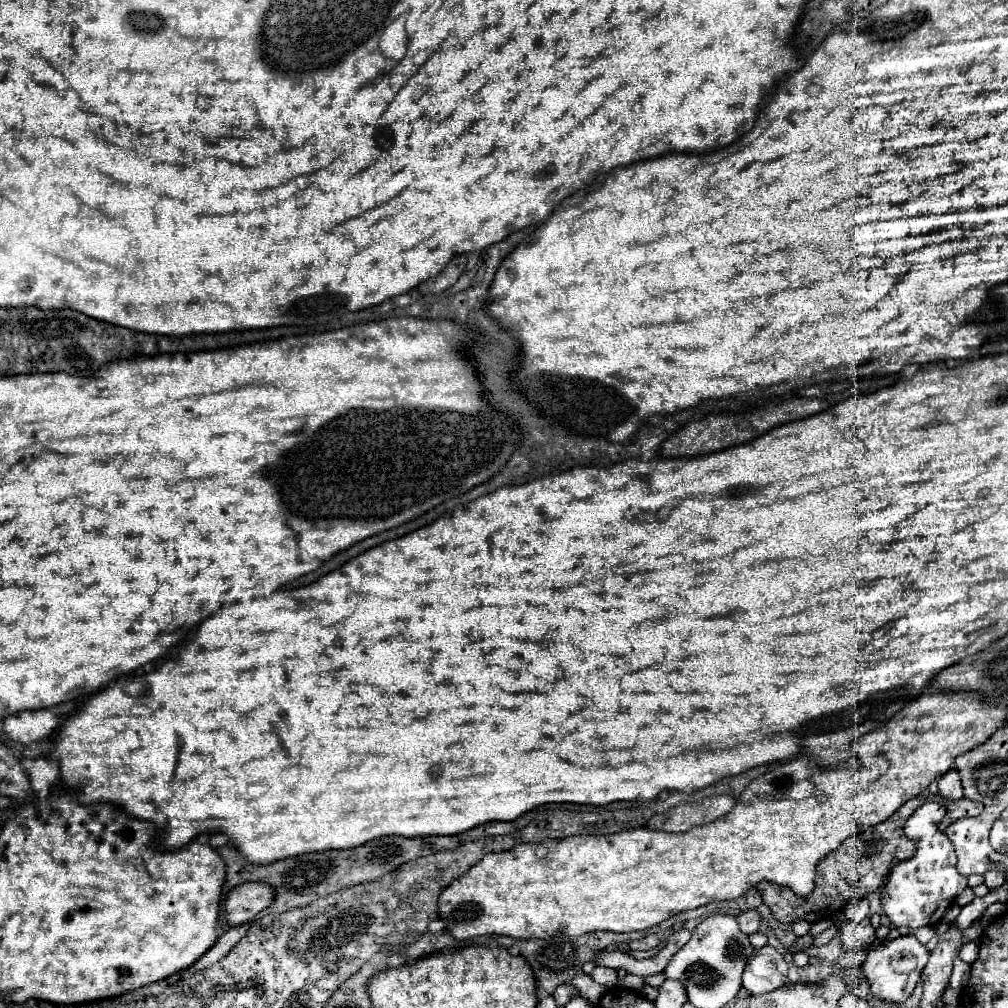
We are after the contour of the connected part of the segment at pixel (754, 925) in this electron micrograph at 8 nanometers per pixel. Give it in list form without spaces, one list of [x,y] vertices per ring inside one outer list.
[[[746,910],[738,916],[738,924],[740,924],[740,930],[744,934],[754,934],[758,932],[758,924],[760,924],[760,914],[758,910]]]

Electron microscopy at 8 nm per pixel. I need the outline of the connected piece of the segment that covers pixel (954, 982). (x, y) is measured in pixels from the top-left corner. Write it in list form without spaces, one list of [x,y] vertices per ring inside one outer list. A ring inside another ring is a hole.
[[[958,954],[954,956],[953,970],[949,982],[950,986],[956,990],[960,990],[967,985],[971,970],[971,965],[961,961],[958,956]]]

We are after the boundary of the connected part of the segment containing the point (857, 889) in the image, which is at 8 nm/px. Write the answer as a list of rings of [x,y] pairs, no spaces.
[[[896,812],[886,822],[876,824],[874,828],[842,842],[842,846],[838,846],[838,850],[834,850],[830,856],[826,856],[818,862],[816,888],[806,898],[800,898],[800,896],[792,894],[790,888],[774,884],[774,882],[760,882],[756,886],[756,890],[760,892],[764,904],[770,908],[772,916],[782,924],[794,924],[798,920],[806,920],[806,922],[814,924],[824,918],[830,918],[830,914],[842,910],[850,900],[864,898],[872,892],[878,892],[884,886],[892,866],[914,856],[916,846],[912,844],[912,840],[908,840],[902,834],[904,822],[906,822],[906,816],[900,816]]]

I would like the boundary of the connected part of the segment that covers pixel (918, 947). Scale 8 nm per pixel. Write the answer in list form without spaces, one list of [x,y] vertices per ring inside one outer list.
[[[900,936],[892,942],[876,944],[876,948],[868,952],[868,958],[862,964],[862,970],[866,980],[870,982],[874,998],[886,1000],[886,1002],[904,1002],[912,994],[914,986],[918,984],[926,962],[928,962],[926,946],[920,944],[916,936]]]

